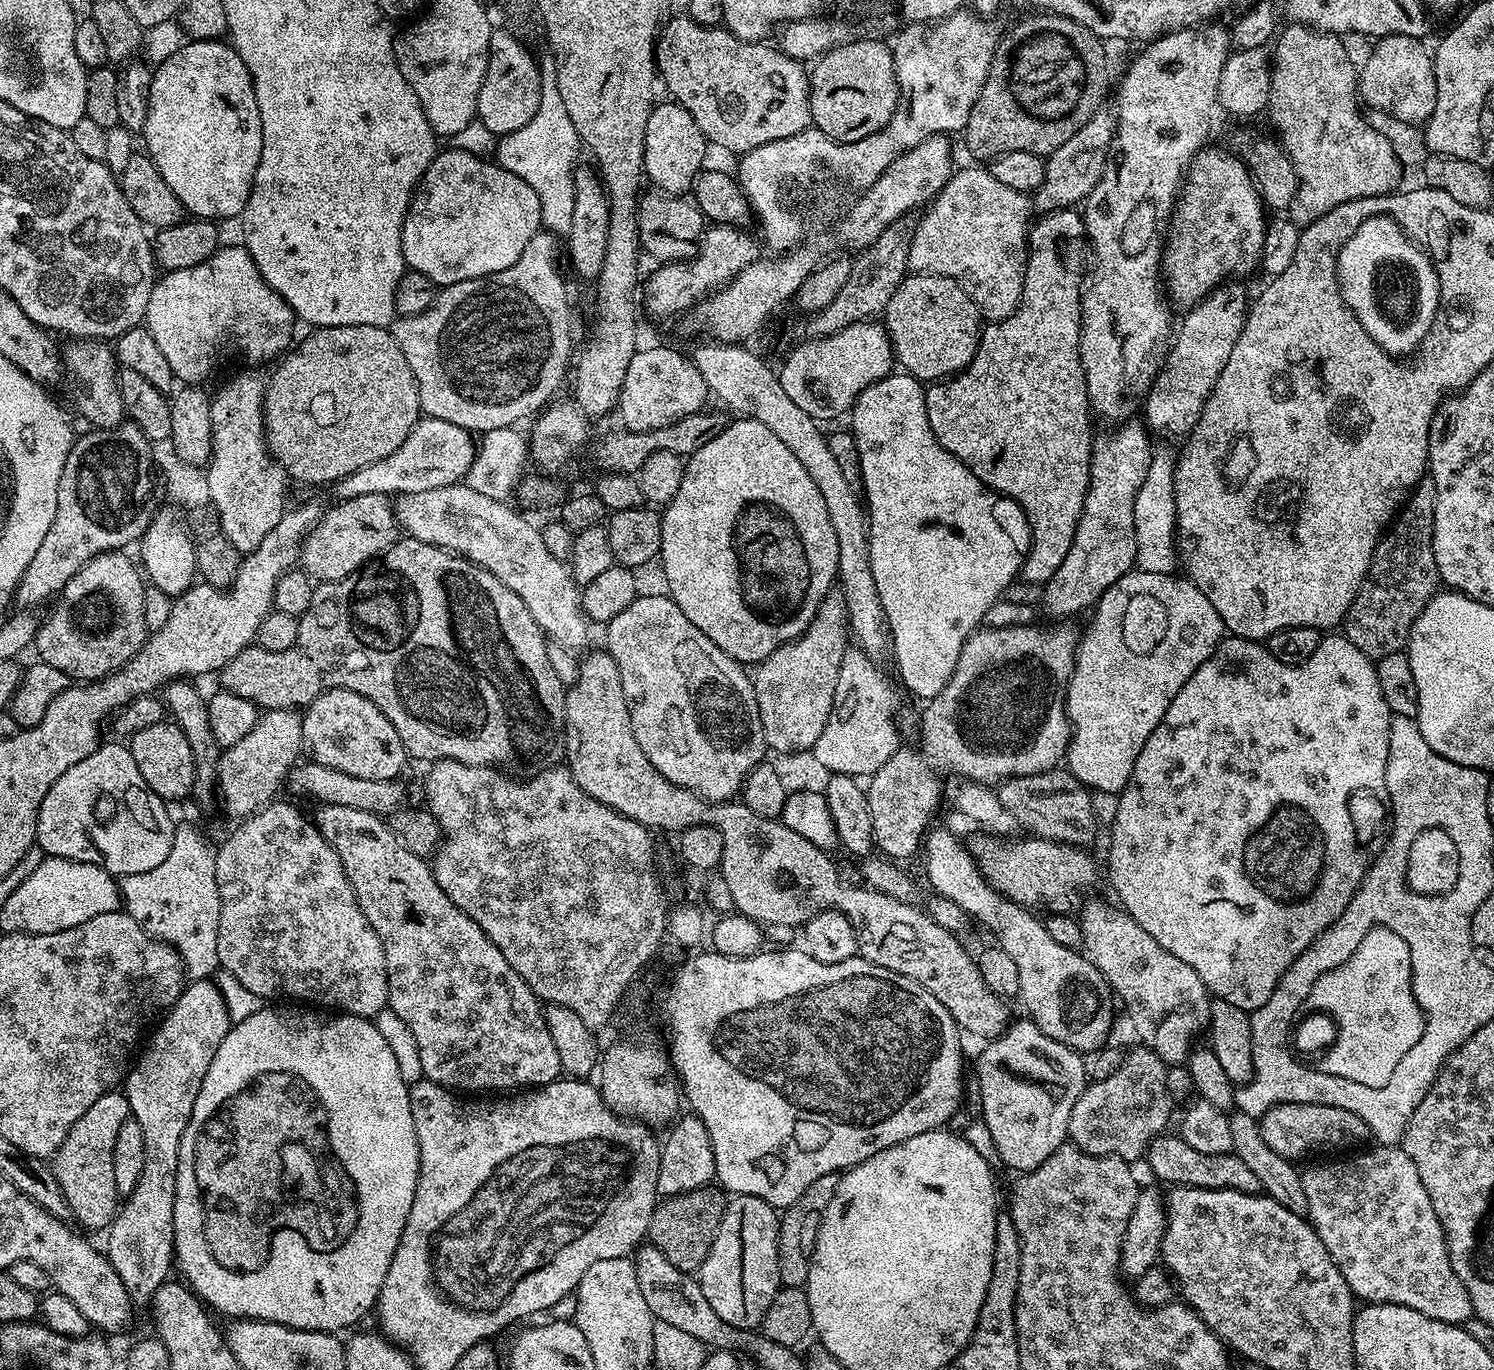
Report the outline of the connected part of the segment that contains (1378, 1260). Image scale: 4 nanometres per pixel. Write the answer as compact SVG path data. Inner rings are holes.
M1372 1146L1369 1152L1362 1151L1364 1150L1357 1151L1357 1156L1345 1155L1343 1157L1345 1160L1328 1158L1330 1160L1325 1164L1312 1164L1308 1169L1305 1167L1300 1174L1302 1190L1306 1194L1307 1219L1316 1229L1318 1238L1322 1238L1334 1266L1338 1266L1342 1278L1346 1278L1346 1286L1350 1286L1353 1297L1360 1302L1410 1306L1410 1310L1418 1310L1418 1314L1426 1314L1426 1318L1434 1318L1447 1324L1467 1325L1469 1323L1467 1320L1471 1321L1474 1316L1470 1294L1466 1294L1466 1286L1462 1286L1462 1282L1458 1282L1458 1278L1450 1266L1444 1231L1438 1222L1438 1214L1434 1214L1434 1206L1430 1206L1430 1194L1426 1194L1426 1186L1422 1186L1422 1178L1418 1178L1418 1170L1415 1168L1414 1162L1410 1162L1410 1158L1400 1146Z

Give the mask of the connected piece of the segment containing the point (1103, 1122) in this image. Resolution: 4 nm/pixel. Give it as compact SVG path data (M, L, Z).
M1135 1047L1110 1078L1089 1083L1070 1110L1068 1140L1092 1156L1114 1155L1134 1162L1167 1129L1172 1103L1166 1087L1169 1067L1149 1048Z

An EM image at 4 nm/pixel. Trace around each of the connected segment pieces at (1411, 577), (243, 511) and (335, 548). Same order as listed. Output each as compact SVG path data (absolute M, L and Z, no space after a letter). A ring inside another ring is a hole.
M1431 478L1421 479L1393 519L1386 538L1376 545L1370 570L1350 610L1344 615L1342 634L1373 662L1386 658L1386 654L1407 649L1410 630L1418 614L1422 614L1422 610L1441 587L1432 541L1435 505L1434 482Z
M236 376L211 397L212 456L206 465L209 501L216 507L219 531L242 554L255 550L258 542L278 526L286 511L284 495L290 485L289 476L272 456L265 439L265 389L263 379Z
M358 494L358 498L333 503L333 508L323 513L320 523L308 533L308 539L300 548L299 567L316 582L341 580L354 574L359 568L383 554L398 539L398 525L389 497L382 494Z

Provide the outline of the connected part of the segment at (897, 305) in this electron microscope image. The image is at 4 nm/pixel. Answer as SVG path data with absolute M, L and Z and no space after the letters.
M929 272L905 276L898 290L890 294L882 323L892 343L895 363L921 382L940 382L963 372L980 345L980 310L960 283L949 276Z

